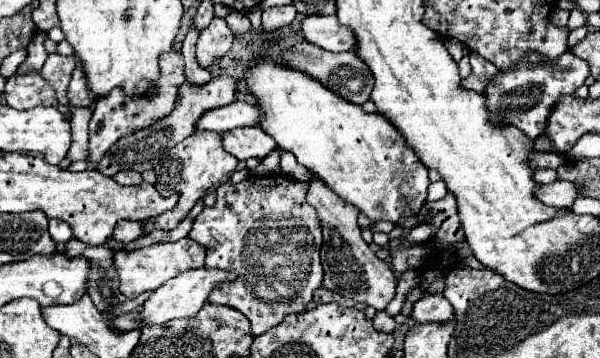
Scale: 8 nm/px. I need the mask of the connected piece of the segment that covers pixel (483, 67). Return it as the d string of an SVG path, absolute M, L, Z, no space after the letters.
M470 54L470 66L472 66L472 72L468 78L462 80L462 84L466 84L466 88L470 90L484 92L492 82L492 78L498 74L498 70L490 62L482 60L482 56L474 56L474 54Z

